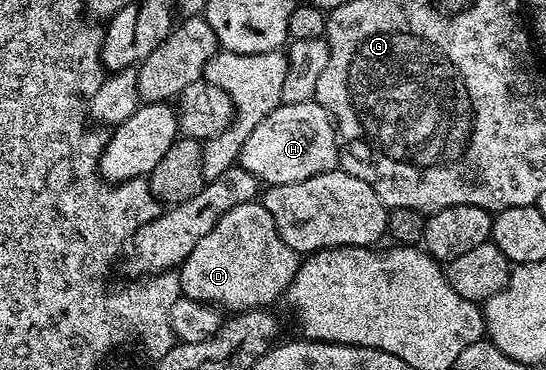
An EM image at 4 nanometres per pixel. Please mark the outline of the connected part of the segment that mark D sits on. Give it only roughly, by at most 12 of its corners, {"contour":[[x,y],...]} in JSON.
{"contour":[[263,201],[230,208],[178,268],[183,297],[268,308],[296,251]]}

